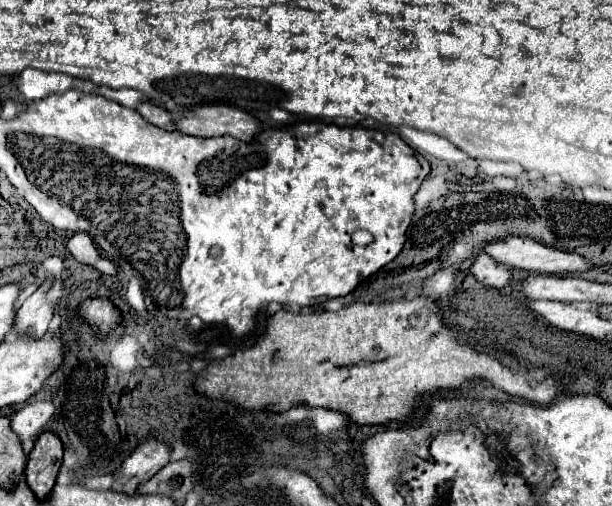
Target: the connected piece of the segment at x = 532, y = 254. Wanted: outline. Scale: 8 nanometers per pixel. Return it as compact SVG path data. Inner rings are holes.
M507 237L503 241L489 243L485 247L485 253L513 269L525 269L543 275L573 275L595 267L589 259L577 253L565 253L527 237ZM543 269L569 269L569 271L543 271Z

